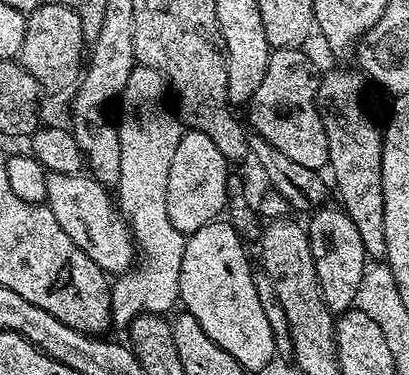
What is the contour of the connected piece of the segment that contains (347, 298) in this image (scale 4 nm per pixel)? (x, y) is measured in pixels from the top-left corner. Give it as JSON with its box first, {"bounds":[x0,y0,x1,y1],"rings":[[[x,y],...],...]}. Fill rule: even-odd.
{"bounds":[306,208,366,312],"rings":[[[320,208],[306,222],[310,252],[314,256],[314,268],[318,272],[318,284],[322,288],[322,296],[329,310],[343,312],[353,309],[358,288],[362,284],[362,276],[366,265],[366,255],[362,236],[358,236],[358,228],[354,228],[354,220],[343,208],[328,210]]]}

